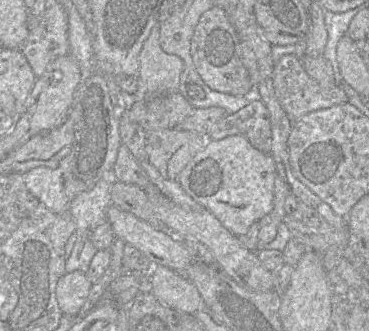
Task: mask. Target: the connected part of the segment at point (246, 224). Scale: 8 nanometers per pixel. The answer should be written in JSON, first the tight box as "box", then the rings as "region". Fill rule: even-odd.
{"box":[178,135,277,236],"region":[[[232,135],[221,140],[209,140],[208,144],[198,152],[194,158],[187,164],[178,177],[178,181],[183,190],[193,198],[193,200],[202,208],[209,210],[221,223],[235,236],[246,234],[255,222],[259,222],[273,208],[274,199],[274,182],[277,175],[276,163],[271,154],[265,154],[254,146],[242,135]]]}

